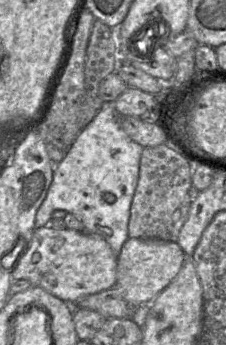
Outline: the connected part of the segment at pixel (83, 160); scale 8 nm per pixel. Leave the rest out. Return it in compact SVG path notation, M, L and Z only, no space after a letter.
M114 101L103 102L102 108L77 136L63 160L54 165L52 182L35 217L35 228L40 228L47 225L55 210L72 213L84 224L86 232L102 236L117 257L129 239L130 207L138 183L140 158L144 148L123 131L118 123L118 115L123 114L116 111Z

